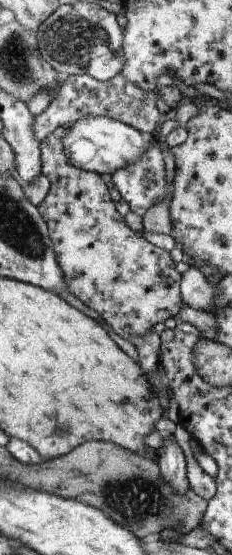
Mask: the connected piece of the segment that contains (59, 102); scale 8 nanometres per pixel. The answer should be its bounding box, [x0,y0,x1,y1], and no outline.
[32,74,171,140]

